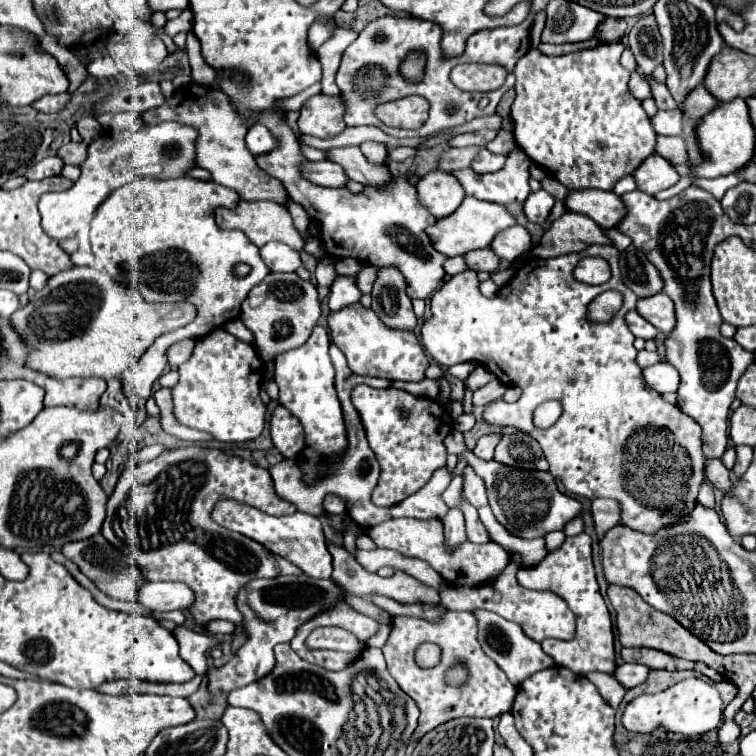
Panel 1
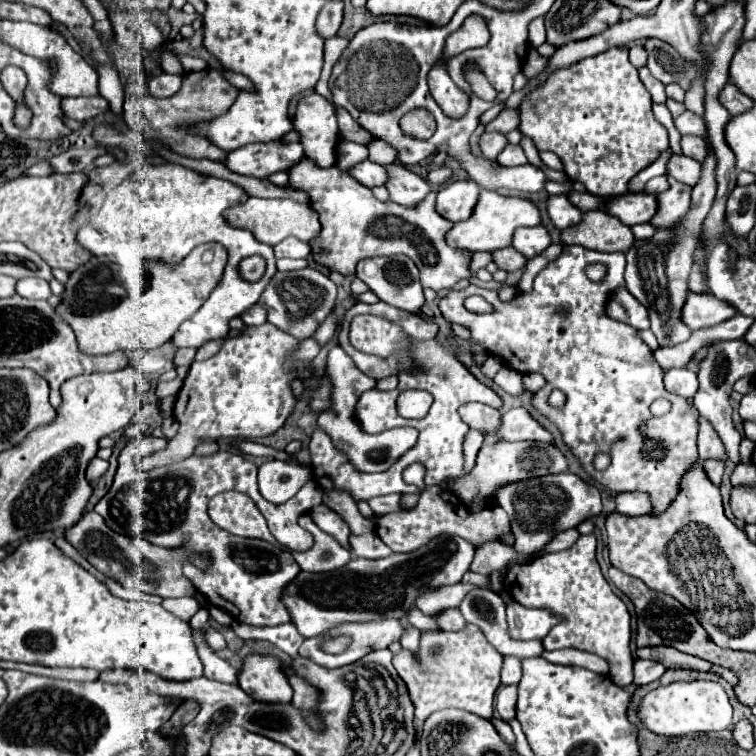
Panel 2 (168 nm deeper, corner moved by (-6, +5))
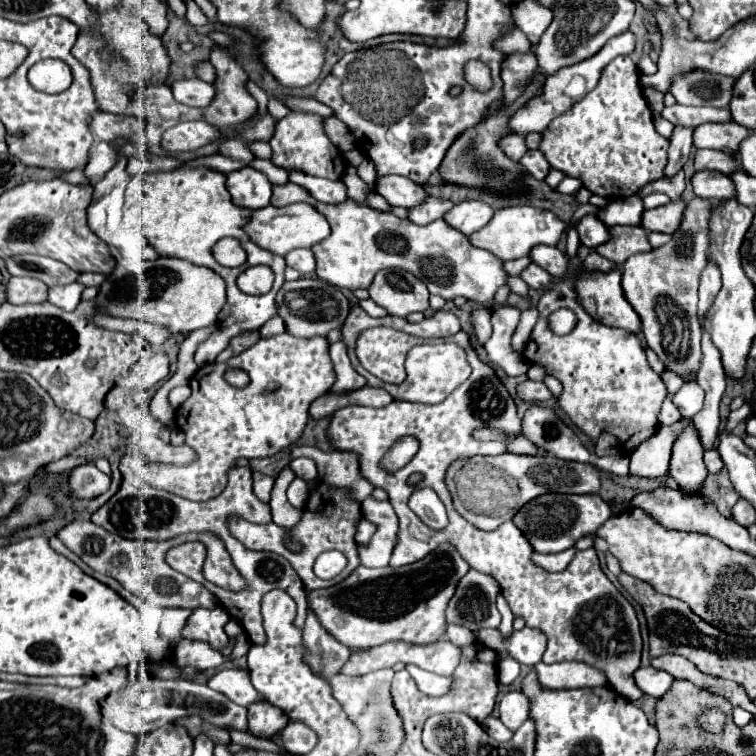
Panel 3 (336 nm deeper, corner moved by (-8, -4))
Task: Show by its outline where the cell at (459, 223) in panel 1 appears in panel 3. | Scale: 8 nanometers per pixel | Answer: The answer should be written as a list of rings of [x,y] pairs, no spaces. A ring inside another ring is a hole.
[[[506,206],[496,210],[488,226],[484,226],[482,230],[470,236],[470,244],[496,254],[500,260],[516,260],[516,258],[528,256],[530,250],[538,244],[556,246],[564,230],[566,230],[566,224],[550,210],[542,210],[534,206]]]

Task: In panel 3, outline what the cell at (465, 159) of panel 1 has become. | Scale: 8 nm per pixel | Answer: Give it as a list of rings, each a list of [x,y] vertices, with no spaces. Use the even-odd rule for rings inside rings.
[[[510,134],[508,138],[504,138],[504,142],[500,142],[500,148],[512,160],[520,160],[528,152],[528,148],[526,148],[526,136],[524,134]]]

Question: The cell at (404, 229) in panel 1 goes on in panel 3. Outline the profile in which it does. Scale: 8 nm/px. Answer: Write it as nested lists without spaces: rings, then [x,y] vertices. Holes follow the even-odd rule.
[[[286,182],[282,186],[272,186],[274,206],[288,206],[296,202],[316,206],[316,210],[320,210],[320,214],[330,222],[332,234],[324,242],[312,246],[312,252],[316,256],[316,276],[338,288],[368,288],[378,270],[400,268],[414,274],[426,284],[430,294],[438,294],[444,300],[464,296],[466,300],[488,304],[496,290],[508,284],[504,262],[486,250],[470,246],[468,236],[454,230],[444,220],[428,226],[416,226],[410,220],[396,218],[392,212],[378,212],[366,204],[356,204],[352,198],[348,198],[346,204],[328,206],[312,198],[308,190],[298,184]]]

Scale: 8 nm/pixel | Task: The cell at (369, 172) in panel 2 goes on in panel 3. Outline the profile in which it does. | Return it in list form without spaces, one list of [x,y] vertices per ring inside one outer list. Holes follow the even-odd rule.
[[[388,176],[376,180],[376,192],[382,194],[392,206],[402,208],[416,208],[420,206],[430,194],[424,190],[424,186],[404,178],[404,176]]]

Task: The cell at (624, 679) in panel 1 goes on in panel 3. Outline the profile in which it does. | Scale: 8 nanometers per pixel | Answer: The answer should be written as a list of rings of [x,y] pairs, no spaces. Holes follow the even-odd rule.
[[[648,666],[648,668],[638,668],[636,674],[634,674],[634,678],[636,678],[638,688],[640,688],[644,694],[654,696],[654,698],[662,698],[662,696],[670,690],[670,686],[672,686],[672,682],[674,682],[674,676],[666,674],[664,670],[656,670],[656,668],[652,668],[652,666]]]

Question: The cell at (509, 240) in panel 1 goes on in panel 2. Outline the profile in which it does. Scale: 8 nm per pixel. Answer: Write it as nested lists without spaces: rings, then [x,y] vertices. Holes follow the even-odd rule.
[[[538,225],[538,227],[518,227],[512,237],[512,247],[520,251],[526,259],[542,253],[550,245],[550,235],[548,231]]]

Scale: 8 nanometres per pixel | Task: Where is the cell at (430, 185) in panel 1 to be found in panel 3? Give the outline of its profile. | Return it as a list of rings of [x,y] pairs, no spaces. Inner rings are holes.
[[[466,200],[466,202],[456,204],[456,206],[444,216],[444,220],[446,220],[452,228],[456,228],[456,230],[460,230],[462,234],[470,236],[472,232],[478,232],[482,226],[486,226],[492,216],[494,216],[494,210],[492,210],[488,204],[484,204],[484,202],[480,202],[480,200]]]

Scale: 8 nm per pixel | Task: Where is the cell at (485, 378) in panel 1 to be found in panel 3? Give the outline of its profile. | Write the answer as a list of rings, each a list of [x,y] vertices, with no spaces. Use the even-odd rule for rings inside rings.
[[[532,380],[520,384],[520,386],[518,386],[518,394],[520,394],[520,398],[528,400],[530,404],[552,398],[552,394],[550,394],[550,390],[544,386],[544,382],[532,382]]]

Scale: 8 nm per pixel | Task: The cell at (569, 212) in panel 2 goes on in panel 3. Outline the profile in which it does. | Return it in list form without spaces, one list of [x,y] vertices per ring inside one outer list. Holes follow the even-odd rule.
[[[584,216],[576,230],[580,234],[580,242],[588,248],[596,248],[610,238],[610,228],[598,216]]]

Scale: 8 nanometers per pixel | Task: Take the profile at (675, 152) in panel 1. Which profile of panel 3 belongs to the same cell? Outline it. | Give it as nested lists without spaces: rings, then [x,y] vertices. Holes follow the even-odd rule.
[[[698,150],[694,166],[696,170],[716,170],[730,176],[738,170],[738,156],[722,150]]]

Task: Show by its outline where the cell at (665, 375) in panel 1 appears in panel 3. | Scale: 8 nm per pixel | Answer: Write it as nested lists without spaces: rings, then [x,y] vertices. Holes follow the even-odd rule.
[[[686,382],[674,396],[674,404],[684,418],[692,418],[704,406],[704,390],[696,382]]]

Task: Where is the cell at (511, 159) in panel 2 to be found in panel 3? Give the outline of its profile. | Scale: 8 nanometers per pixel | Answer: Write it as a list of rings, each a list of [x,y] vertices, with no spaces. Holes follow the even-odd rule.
[[[530,150],[522,160],[520,160],[522,166],[526,166],[526,170],[536,178],[536,180],[544,180],[546,174],[550,172],[550,164],[548,160],[544,158],[544,154],[540,150]]]

